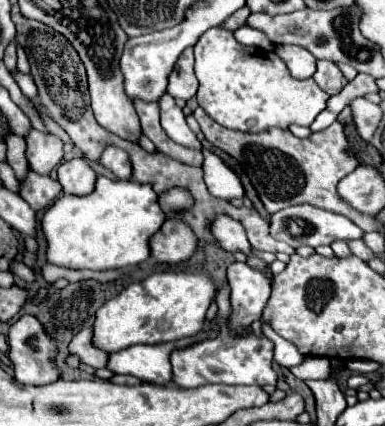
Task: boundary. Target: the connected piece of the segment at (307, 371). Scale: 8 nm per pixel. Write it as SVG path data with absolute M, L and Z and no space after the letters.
M304 357L304 361L290 369L298 379L326 379L332 375L328 357Z

